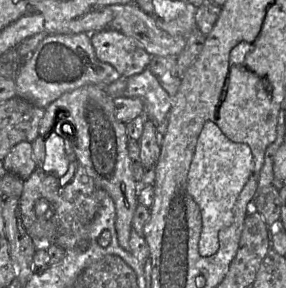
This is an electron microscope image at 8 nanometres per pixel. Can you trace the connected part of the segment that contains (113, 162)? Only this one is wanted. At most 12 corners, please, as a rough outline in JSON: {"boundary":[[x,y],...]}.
{"boundary":[[103,85],[62,94],[39,135],[60,120],[77,161],[113,199],[119,245],[130,250],[139,185],[126,124]]}

